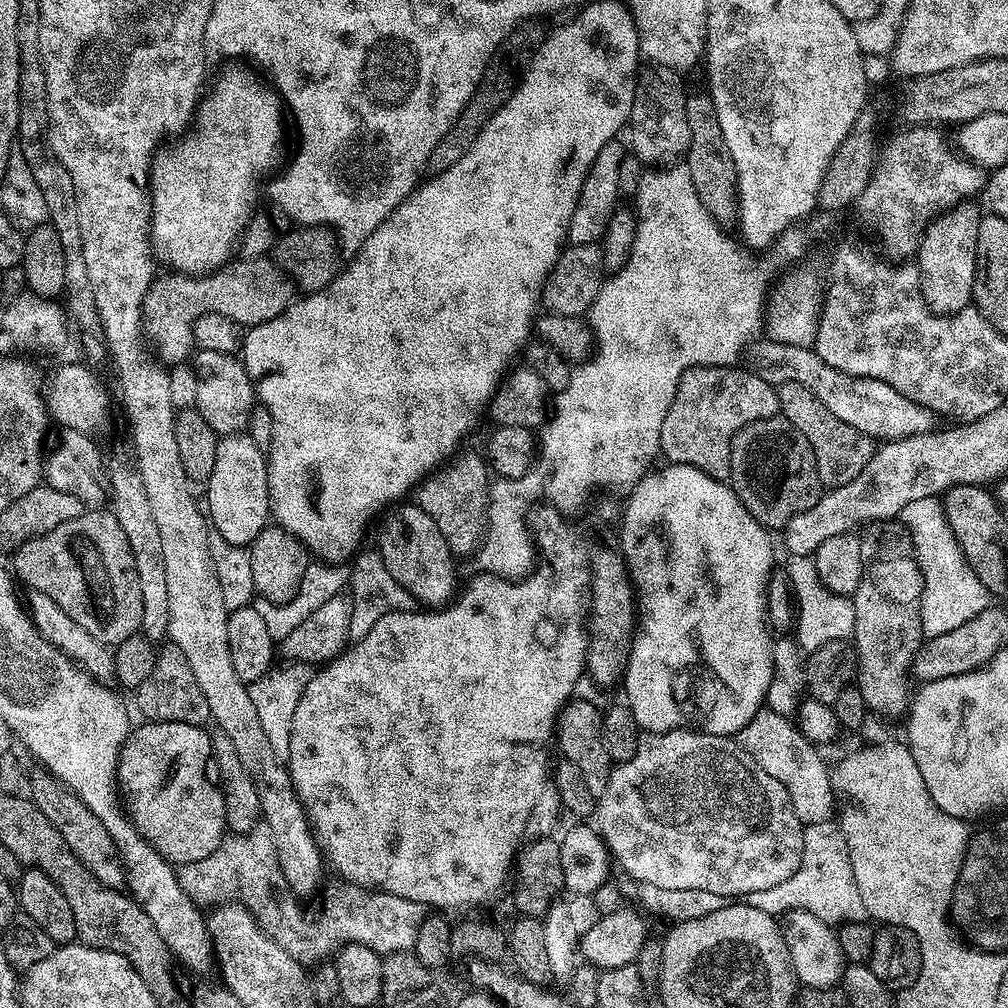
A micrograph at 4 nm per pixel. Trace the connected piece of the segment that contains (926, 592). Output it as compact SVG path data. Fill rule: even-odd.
M937 497L918 498L918 502L910 502L898 518L912 533L920 576L927 582L920 595L920 621L925 637L947 634L949 630L954 630L954 626L970 622L970 618L989 607L990 594L968 565L962 546L954 538L954 530L950 530L950 522L944 517L944 505ZM932 574L937 574L939 580L931 580Z

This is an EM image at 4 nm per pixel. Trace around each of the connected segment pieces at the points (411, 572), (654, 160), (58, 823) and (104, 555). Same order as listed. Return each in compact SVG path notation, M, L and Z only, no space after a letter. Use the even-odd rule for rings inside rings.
M401 503L387 513L388 521L380 532L378 551L390 578L403 586L416 600L417 605L436 610L447 605L457 595L457 561L450 546L446 546L446 538L442 538L438 530L438 522L434 522L434 518L426 514L419 503L408 503Z
M648 66L636 78L636 93L628 115L626 136L632 139L631 155L644 166L664 166L675 156L683 157L690 142L690 126L686 126L688 96L680 85L681 73L675 68Z
M47 770L33 771L30 799L38 806L38 810L42 810L42 814L46 814L46 818L50 818L58 834L66 838L66 846L70 846L74 858L78 858L78 862L82 862L82 866L86 866L86 870L90 870L90 874L98 878L103 888L120 890L125 887L124 863L120 860L118 850L114 846L114 838L106 834L106 826L102 826L102 822L94 818L91 810L57 776L53 776Z
M85 510L78 518L27 540L11 560L15 579L24 583L25 589L46 594L91 636L117 645L141 631L142 586L138 586L130 542L126 542L126 533L111 510Z

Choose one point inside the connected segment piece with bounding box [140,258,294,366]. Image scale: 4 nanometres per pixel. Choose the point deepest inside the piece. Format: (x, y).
(251, 291)

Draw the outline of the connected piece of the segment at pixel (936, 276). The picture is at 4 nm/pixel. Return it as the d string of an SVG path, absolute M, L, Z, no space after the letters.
M964 204L939 217L920 238L914 260L920 269L920 296L930 312L952 316L972 304L981 209Z

